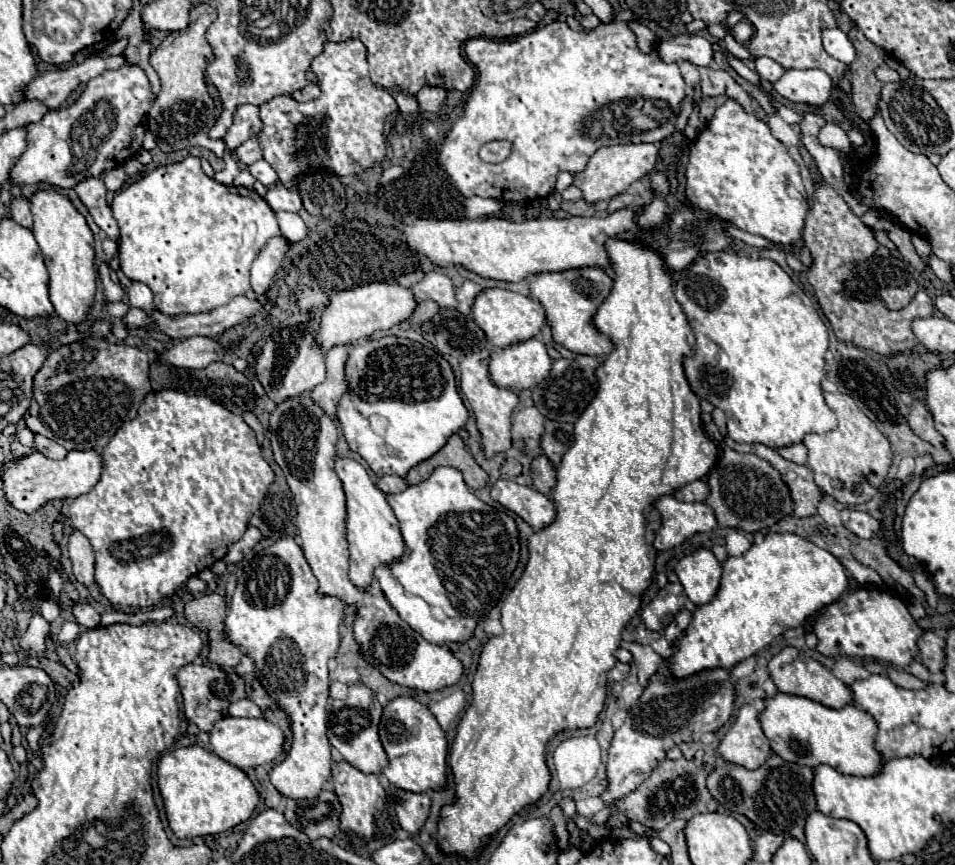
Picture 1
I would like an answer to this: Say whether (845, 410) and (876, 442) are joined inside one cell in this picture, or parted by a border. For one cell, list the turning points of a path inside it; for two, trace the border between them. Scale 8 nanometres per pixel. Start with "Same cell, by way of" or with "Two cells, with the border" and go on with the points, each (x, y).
Same cell, by way of (873, 435)

